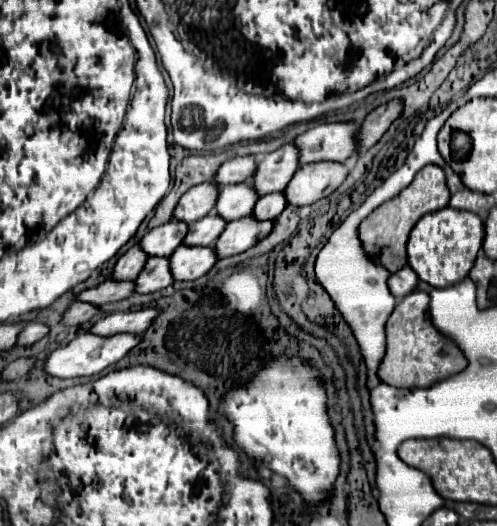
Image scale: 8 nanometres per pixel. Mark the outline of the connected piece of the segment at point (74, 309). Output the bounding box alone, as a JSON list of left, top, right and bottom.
[62,302,98,326]

